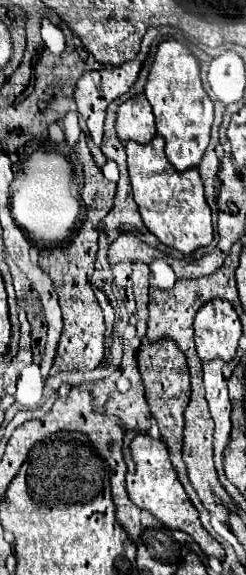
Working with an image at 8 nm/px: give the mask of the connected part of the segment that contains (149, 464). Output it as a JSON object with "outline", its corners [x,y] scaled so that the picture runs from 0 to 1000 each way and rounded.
{"outline":[[[508,755],[508,772],[500,772],[500,797],[516,807],[516,859],[524,870],[614,890],[646,908],[663,908],[695,922],[736,922],[760,925],[841,967],[907,970],[907,950],[817,915],[809,897],[793,880],[768,873],[736,838],[720,835],[720,821],[703,817],[687,793],[679,793],[679,776],[663,765],[630,765],[606,755]]]}

